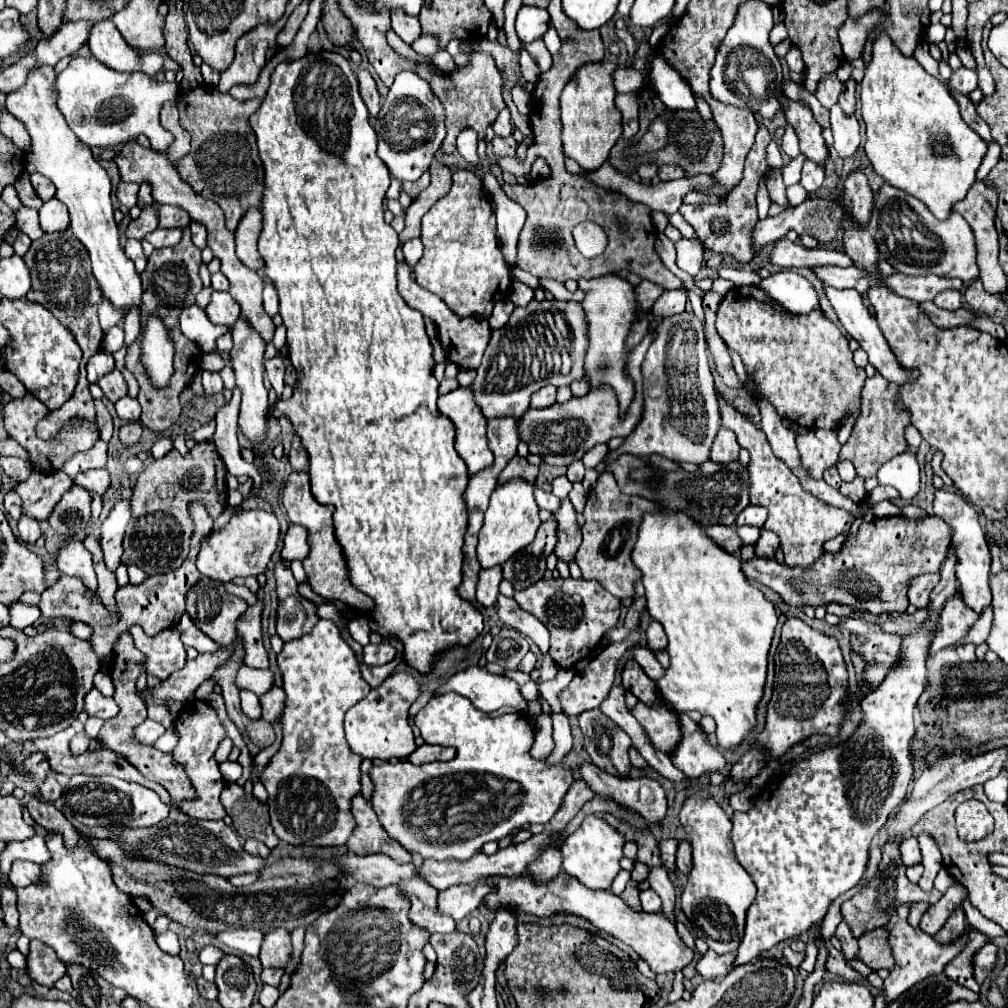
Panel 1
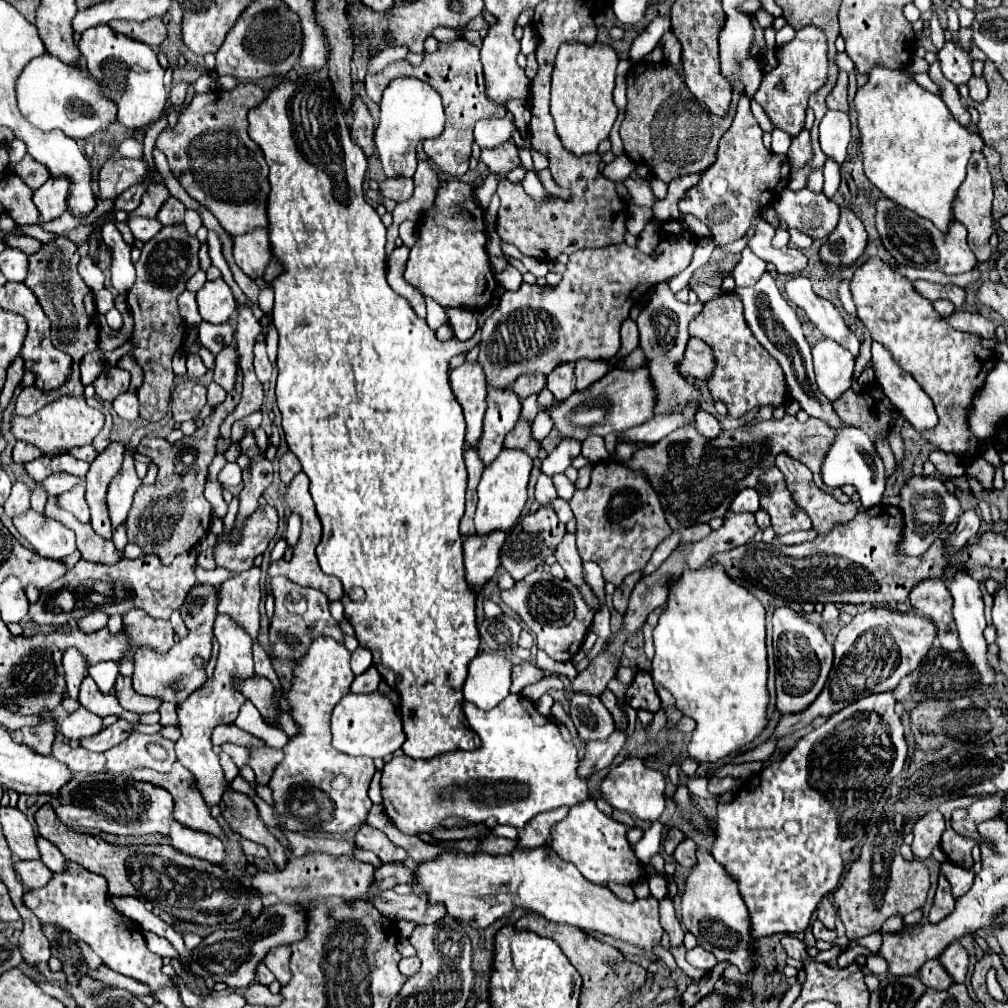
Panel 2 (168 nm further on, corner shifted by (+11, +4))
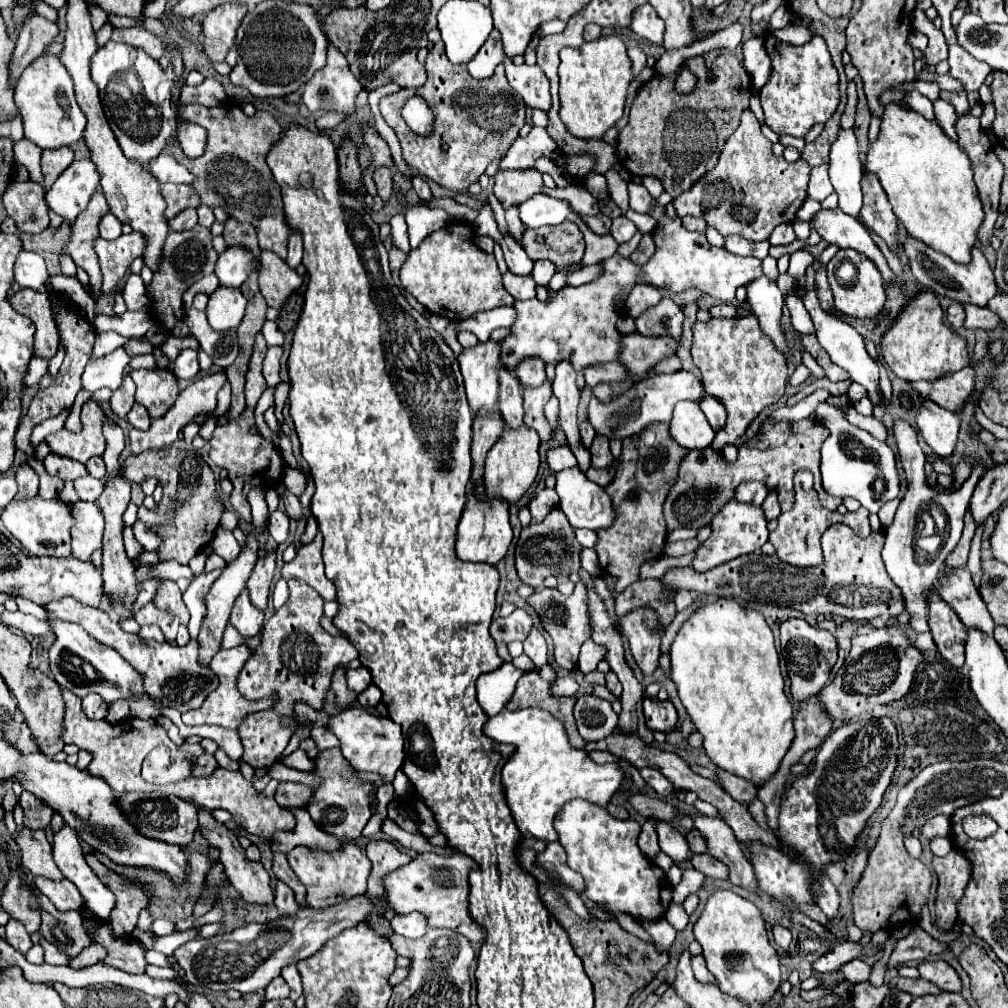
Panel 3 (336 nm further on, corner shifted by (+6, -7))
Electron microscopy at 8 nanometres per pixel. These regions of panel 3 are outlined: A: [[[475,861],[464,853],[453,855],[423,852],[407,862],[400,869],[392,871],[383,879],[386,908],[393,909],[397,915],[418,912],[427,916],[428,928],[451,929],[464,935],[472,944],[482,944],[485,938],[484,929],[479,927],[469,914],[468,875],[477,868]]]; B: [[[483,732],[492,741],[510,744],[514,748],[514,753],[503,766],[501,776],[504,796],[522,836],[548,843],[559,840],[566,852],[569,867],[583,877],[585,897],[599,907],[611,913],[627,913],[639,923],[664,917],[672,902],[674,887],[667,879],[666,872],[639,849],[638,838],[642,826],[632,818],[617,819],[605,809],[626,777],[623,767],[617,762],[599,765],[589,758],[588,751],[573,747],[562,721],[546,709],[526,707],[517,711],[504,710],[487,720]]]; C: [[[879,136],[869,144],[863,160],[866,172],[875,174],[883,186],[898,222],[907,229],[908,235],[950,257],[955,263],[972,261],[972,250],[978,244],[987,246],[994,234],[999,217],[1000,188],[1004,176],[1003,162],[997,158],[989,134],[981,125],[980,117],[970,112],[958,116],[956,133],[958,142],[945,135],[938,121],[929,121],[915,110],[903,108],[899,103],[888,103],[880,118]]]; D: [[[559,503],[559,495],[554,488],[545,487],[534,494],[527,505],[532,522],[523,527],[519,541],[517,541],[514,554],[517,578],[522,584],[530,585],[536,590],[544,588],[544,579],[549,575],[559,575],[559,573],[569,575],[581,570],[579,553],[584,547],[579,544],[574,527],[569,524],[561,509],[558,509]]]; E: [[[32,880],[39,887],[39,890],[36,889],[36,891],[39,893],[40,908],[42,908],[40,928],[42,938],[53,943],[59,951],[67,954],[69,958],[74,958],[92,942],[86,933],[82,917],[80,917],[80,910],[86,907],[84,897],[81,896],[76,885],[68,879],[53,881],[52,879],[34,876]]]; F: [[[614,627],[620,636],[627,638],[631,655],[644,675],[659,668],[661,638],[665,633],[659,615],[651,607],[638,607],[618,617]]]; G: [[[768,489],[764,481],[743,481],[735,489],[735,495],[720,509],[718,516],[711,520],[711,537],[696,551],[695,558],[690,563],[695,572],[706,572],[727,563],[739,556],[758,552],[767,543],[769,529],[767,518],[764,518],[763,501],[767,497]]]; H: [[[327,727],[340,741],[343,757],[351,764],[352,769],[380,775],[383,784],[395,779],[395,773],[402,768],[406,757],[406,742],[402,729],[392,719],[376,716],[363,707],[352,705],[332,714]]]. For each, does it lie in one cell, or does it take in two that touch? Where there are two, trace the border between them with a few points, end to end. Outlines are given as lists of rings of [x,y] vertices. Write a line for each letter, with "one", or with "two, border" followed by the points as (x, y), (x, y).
A: one
B: two, border (604, 808), (583, 798), (572, 798), (554, 816), (553, 826), (558, 839)
C: two, border (958, 142), (958, 146), (970, 162), (974, 185), (984, 213), (977, 233), (980, 243)
D: two, border (557, 508), (553, 508), (542, 520), (532, 521)
E: two, border (39, 894), (42, 893), (59, 910), (76, 910), (79, 912)
F: one
G: two, border (734, 495), (740, 502), (751, 502), (761, 506)
H: one

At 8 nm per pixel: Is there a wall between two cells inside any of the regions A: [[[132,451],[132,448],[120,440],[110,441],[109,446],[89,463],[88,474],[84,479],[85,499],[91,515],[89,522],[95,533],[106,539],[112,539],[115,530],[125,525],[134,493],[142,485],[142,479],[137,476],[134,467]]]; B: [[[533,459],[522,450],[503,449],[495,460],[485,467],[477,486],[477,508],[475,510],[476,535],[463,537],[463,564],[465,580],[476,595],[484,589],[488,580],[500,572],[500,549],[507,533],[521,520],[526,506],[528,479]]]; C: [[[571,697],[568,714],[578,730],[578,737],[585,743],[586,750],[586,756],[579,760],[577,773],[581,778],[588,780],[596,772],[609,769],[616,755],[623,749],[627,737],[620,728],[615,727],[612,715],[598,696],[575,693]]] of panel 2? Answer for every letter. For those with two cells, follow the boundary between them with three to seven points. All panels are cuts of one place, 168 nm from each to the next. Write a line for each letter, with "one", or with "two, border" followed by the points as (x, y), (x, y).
A: two, border (129, 447), (123, 455), (120, 468), (106, 488), (105, 503), (113, 532)
B: two, border (505, 534), (501, 530), (494, 530), (483, 536), (476, 535)
C: two, border (616, 728), (605, 738), (594, 739), (585, 743)

